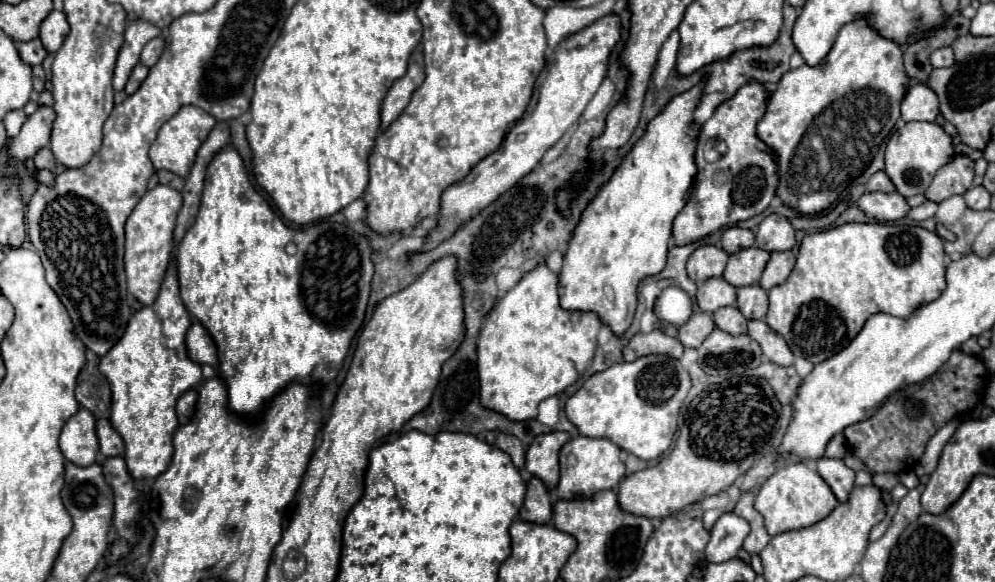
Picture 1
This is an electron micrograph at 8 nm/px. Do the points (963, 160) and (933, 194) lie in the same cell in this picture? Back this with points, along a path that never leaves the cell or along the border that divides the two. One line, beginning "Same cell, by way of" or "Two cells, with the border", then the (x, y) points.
Same cell, by way of (947, 177)

